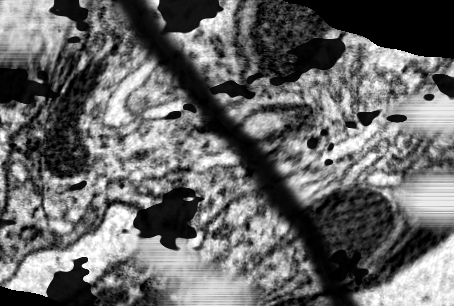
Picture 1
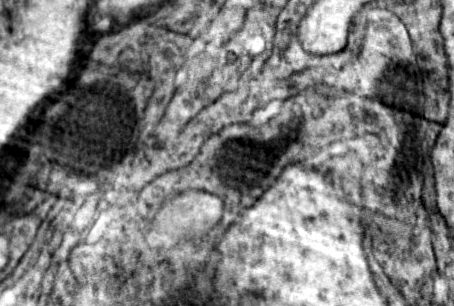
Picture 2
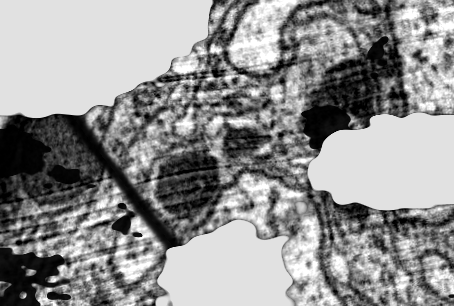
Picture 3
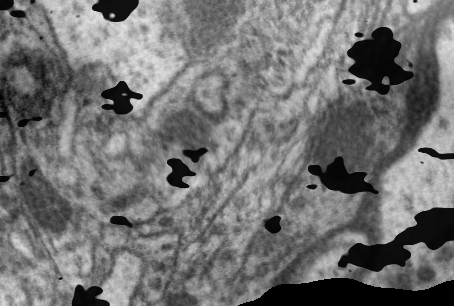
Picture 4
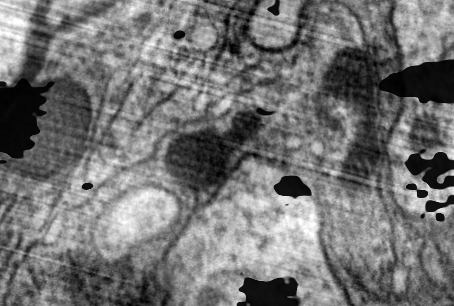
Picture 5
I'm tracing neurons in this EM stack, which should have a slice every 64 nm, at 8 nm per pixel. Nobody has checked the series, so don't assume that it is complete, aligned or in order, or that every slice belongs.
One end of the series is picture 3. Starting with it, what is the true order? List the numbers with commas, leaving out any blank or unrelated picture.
3, 5, 2, 1, 4

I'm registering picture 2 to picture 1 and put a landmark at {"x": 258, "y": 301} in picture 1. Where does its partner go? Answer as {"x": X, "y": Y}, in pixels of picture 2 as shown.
{"x": 178, "y": 11}

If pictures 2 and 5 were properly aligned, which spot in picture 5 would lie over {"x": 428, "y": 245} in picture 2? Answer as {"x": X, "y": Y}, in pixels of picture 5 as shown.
{"x": 385, "y": 236}

